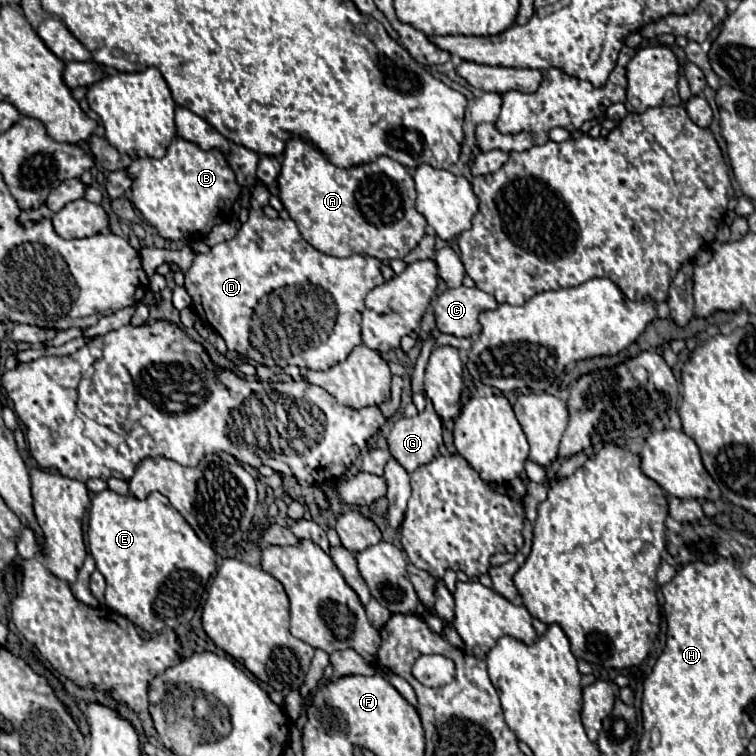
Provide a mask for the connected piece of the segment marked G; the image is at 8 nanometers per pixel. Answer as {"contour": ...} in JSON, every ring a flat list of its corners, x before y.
{"contour":[[430,402,418,416,400,418,388,436,390,454,408,472,414,472,422,464,428,464,436,456,440,444,442,422]]}

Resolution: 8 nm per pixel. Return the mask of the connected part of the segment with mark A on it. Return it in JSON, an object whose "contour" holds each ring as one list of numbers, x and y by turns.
{"contour":[[292,138,284,150,278,186,280,200,302,238,330,256,360,254,382,262,404,258,426,234,426,218,414,206,414,180,402,164,388,156,354,168,338,168,312,144]]}

